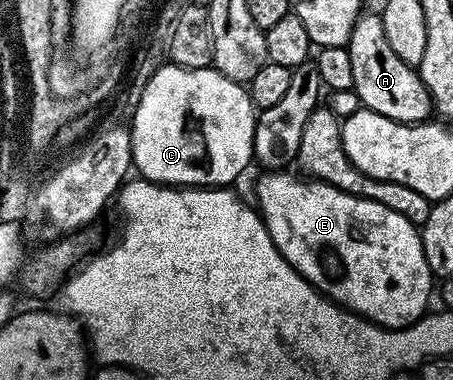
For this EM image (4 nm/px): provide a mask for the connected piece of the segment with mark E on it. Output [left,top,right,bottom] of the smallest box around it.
[254,171,432,329]

